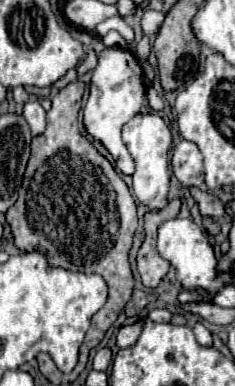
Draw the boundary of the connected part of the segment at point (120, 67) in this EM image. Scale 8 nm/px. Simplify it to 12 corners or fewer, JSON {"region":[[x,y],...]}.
{"region":[[103,49],[83,125],[123,175],[133,159],[121,129],[147,99],[127,49]]}

